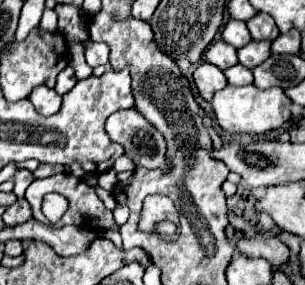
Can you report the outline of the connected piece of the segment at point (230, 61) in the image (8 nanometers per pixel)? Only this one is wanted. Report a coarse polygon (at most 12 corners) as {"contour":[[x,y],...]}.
{"contour":[[223,42],[205,52],[207,62],[227,70],[239,62],[237,48]]}

